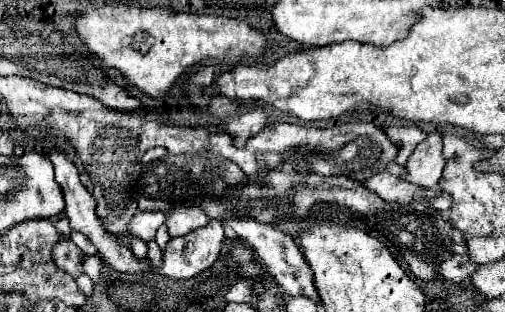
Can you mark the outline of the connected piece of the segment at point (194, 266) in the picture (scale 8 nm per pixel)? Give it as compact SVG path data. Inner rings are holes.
M212 219L204 229L170 239L164 249L164 265L156 269L156 273L170 279L190 279L214 265L220 255L222 241L224 231L218 219Z

